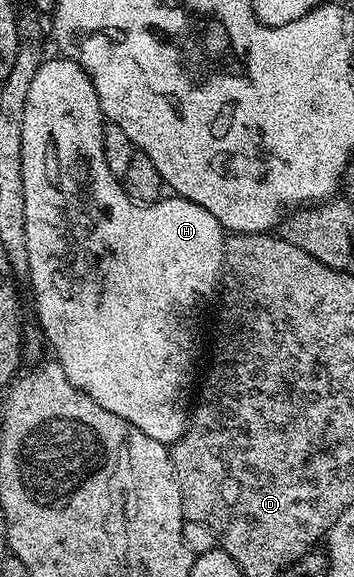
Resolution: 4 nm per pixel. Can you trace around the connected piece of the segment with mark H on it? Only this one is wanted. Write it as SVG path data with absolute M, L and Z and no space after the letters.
M72 58L60 60L45 59L44 64L34 74L30 91L26 93L26 114L22 114L22 190L26 190L26 250L28 251L27 279L32 279L32 292L36 295L36 316L38 327L44 334L51 355L66 370L66 378L78 390L82 390L102 410L126 418L130 426L138 426L142 434L150 434L165 446L171 446L182 438L188 429L190 400L188 391L192 388L192 375L196 372L196 319L200 316L199 304L208 295L217 291L224 271L224 241L226 230L210 214L202 210L193 200L185 200L175 194L155 200L152 204L137 204L124 193L123 183L110 174L104 153L104 111L100 109L94 82L86 74L81 64Z

